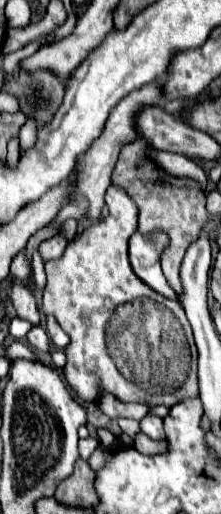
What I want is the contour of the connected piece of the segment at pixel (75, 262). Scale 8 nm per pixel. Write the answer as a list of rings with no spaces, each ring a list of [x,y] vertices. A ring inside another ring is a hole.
[[[111,185],[107,189],[105,203],[109,207],[107,217],[93,223],[83,233],[79,233],[73,241],[69,241],[61,259],[49,261],[45,265],[47,287],[43,291],[41,309],[43,309],[43,313],[53,313],[53,317],[57,319],[61,329],[71,337],[69,345],[65,347],[67,363],[63,367],[63,375],[65,375],[69,387],[75,391],[77,399],[81,399],[85,403],[99,405],[103,395],[113,395],[117,401],[123,401],[123,403],[135,401],[135,403],[145,403],[145,405],[173,407],[175,403],[179,403],[187,397],[199,395],[197,349],[195,349],[192,329],[179,300],[167,299],[167,297],[155,293],[131,269],[127,243],[129,243],[129,237],[137,231],[137,205],[123,193],[123,189],[119,189],[115,185]],[[133,299],[151,299],[167,309],[171,309],[173,315],[183,325],[183,333],[187,337],[189,351],[191,351],[191,369],[189,369],[187,381],[175,393],[155,395],[155,393],[135,387],[117,371],[113,359],[109,357],[109,353],[105,349],[105,323],[109,321],[109,317],[117,305],[133,301]]]

